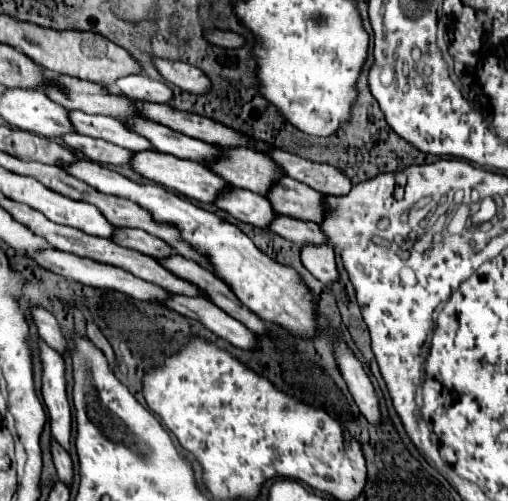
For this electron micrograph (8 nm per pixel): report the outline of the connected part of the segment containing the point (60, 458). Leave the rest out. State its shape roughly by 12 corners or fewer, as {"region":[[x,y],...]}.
{"region":[[56,442],[50,452],[58,478],[66,484],[72,480],[72,458]]}

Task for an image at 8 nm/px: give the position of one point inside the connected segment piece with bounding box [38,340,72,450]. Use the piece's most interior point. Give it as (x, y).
(53, 384)

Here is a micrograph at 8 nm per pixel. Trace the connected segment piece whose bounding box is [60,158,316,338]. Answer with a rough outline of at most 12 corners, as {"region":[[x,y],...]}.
{"region":[[92,160],[64,168],[136,202],[214,268],[262,320],[310,338],[316,306],[296,270],[234,224]]}

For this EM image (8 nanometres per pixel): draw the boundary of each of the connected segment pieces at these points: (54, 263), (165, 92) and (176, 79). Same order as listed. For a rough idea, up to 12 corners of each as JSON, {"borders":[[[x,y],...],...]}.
{"borders":[[[62,250],[26,252],[38,266],[94,288],[156,300],[162,288]],[[144,74],[118,78],[118,90],[134,100],[166,104],[172,90]],[[154,56],[156,70],[174,86],[202,94],[210,80],[202,70]]]}

